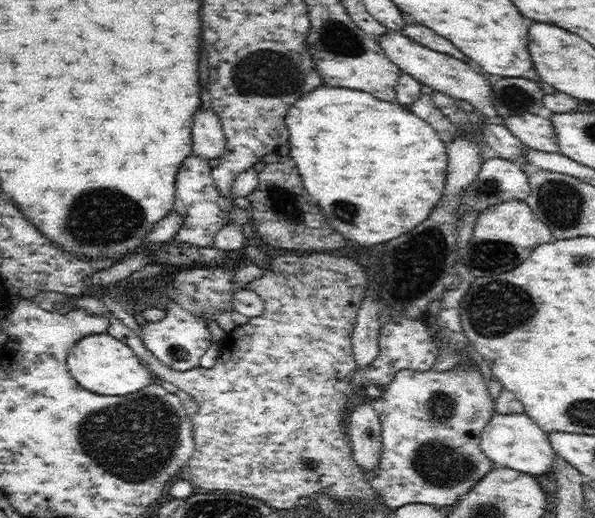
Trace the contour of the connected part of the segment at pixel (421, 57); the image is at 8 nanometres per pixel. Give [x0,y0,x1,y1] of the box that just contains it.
[378,31,503,124]

